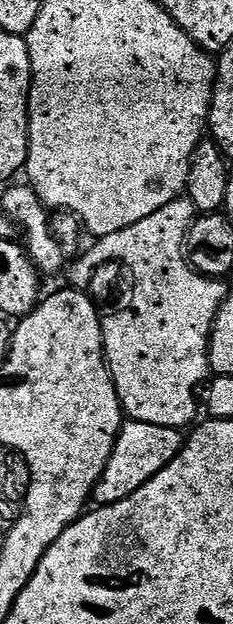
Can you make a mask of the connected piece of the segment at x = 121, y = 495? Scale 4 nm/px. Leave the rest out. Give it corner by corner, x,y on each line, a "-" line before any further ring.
128,420
116,436
116,445
108,459
106,470
96,484
94,500
97,505
117,504
137,492
150,478
154,478
184,448
185,433
179,428
150,426
146,422

